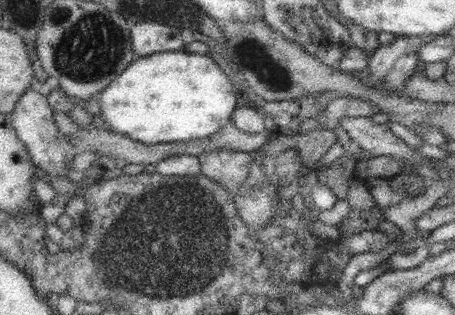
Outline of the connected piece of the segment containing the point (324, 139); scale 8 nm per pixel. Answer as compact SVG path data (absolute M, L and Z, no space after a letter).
M315 128L295 136L283 136L276 133L267 144L263 144L254 152L275 157L286 149L296 149L300 154L301 164L312 168L335 142L337 138L332 131Z

